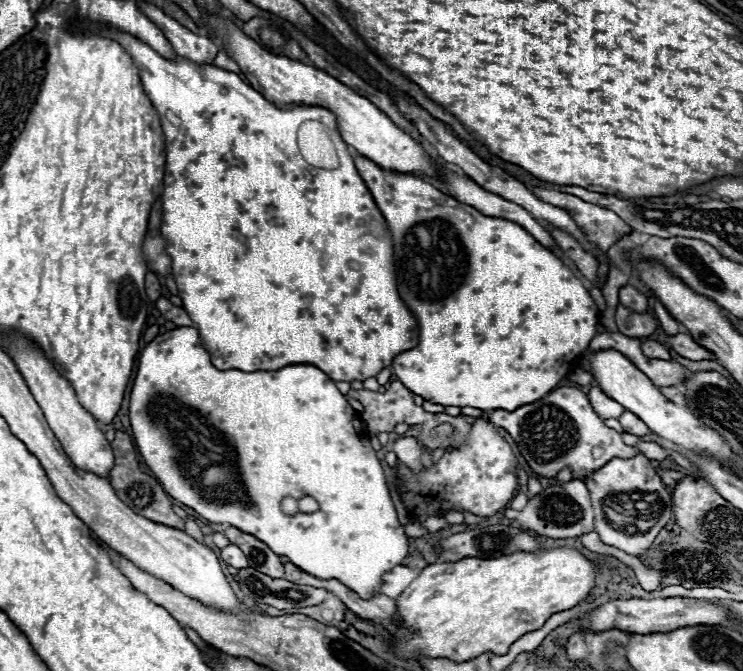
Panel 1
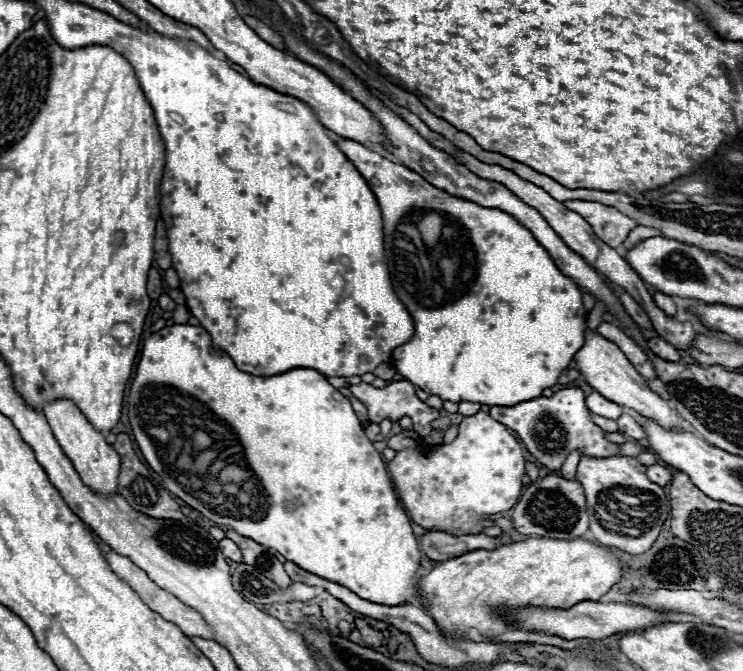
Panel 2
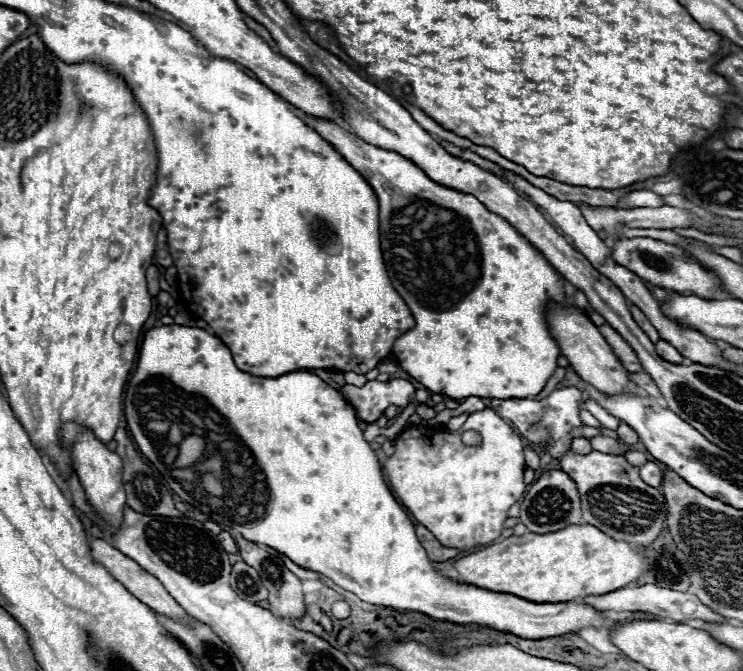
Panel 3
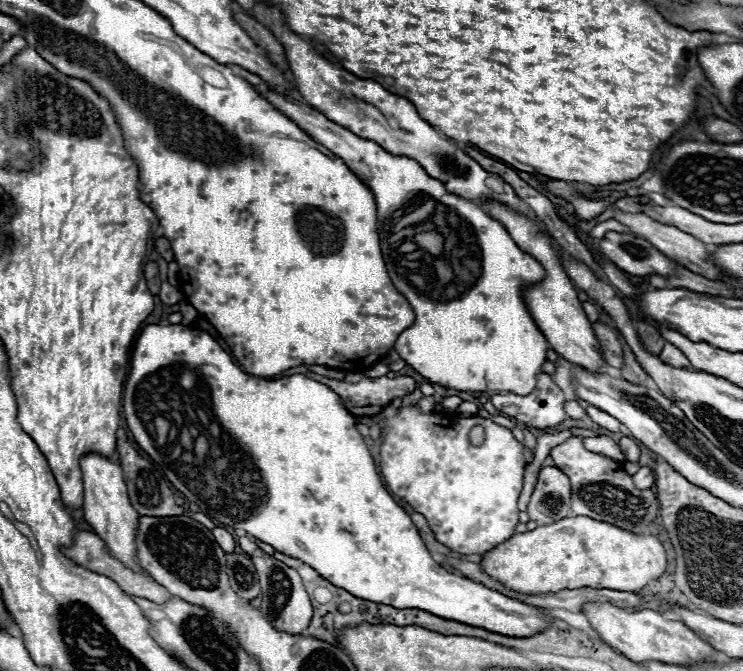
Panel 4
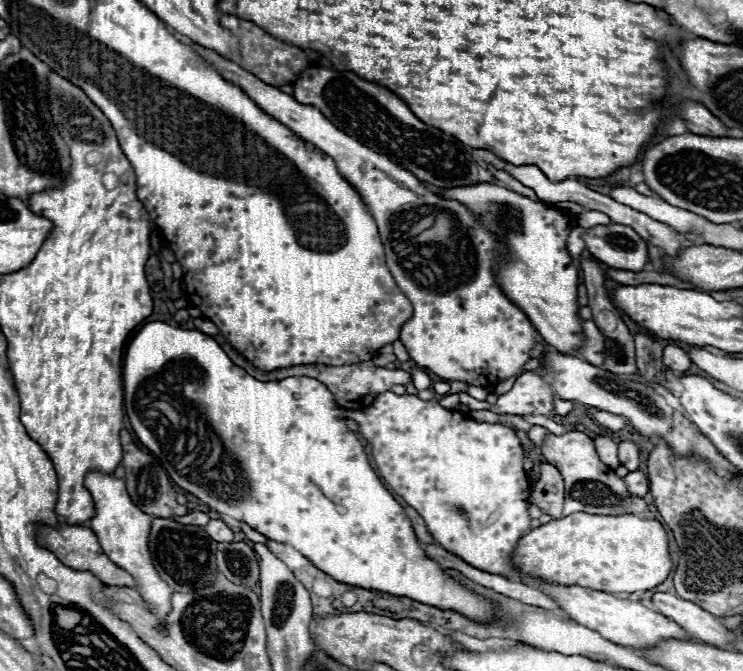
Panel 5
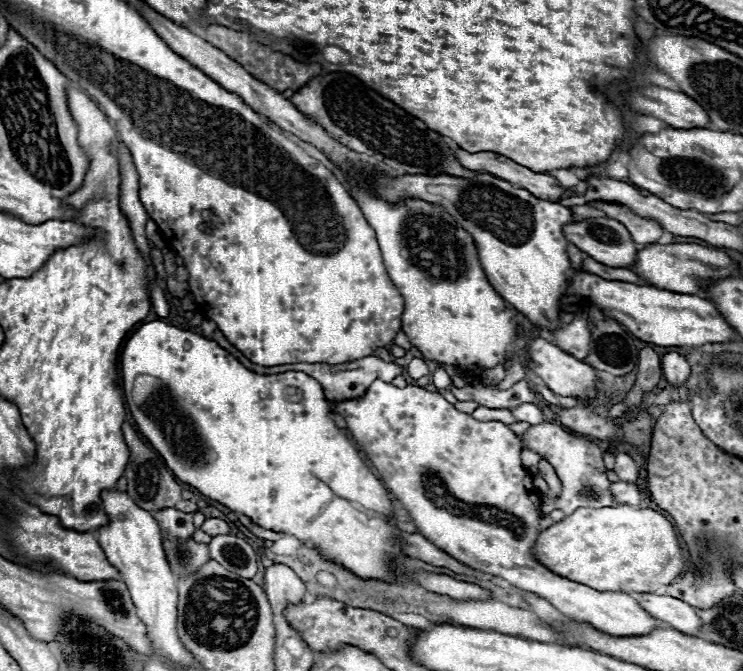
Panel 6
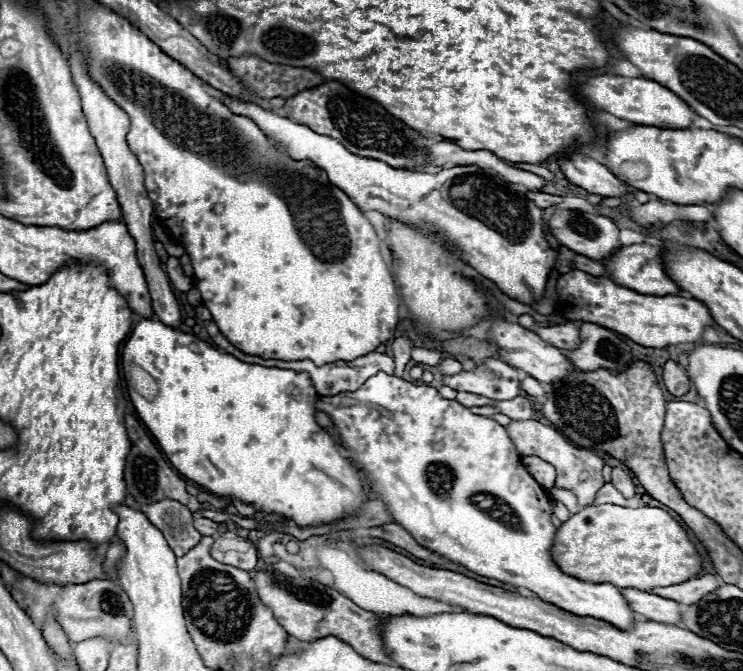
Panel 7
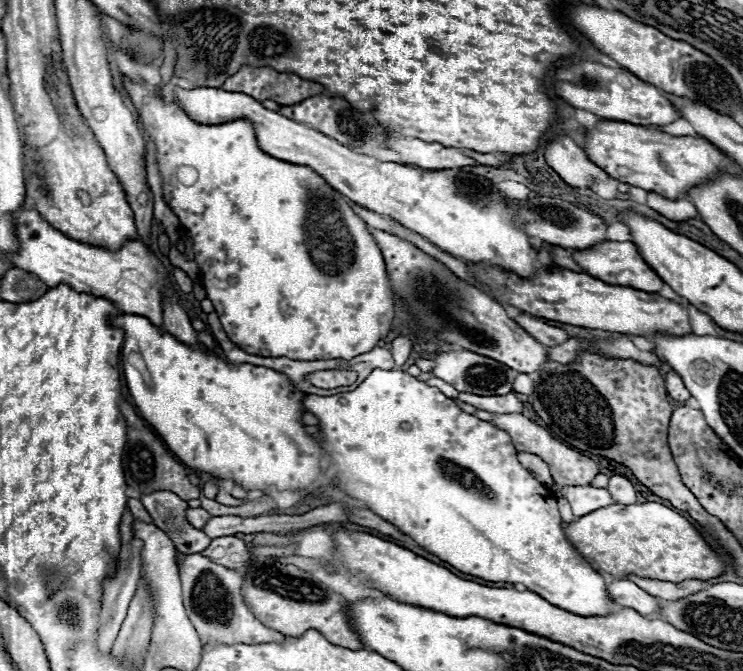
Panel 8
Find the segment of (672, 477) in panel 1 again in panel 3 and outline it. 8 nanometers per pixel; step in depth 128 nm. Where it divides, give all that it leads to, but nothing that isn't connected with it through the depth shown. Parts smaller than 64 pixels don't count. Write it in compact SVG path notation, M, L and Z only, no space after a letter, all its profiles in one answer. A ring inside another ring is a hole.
M646 462L644 466L640 466L640 478L652 486L652 488L658 488L660 482L662 482L662 470L654 464L654 462Z

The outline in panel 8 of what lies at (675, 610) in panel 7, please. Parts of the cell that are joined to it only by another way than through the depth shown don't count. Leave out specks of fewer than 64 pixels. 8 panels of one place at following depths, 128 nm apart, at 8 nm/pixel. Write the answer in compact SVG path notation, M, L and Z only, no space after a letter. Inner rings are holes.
M612 580L610 584L606 584L606 592L618 606L636 608L636 612L640 612L642 616L656 614L660 608L658 598L646 594L630 580Z

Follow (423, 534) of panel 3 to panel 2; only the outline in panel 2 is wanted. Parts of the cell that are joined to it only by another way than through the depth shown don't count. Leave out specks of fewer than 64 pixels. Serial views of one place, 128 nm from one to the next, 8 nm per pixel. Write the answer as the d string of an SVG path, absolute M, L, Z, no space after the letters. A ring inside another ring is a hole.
M426 532L422 536L422 542L420 542L420 548L422 552L432 558L432 560L450 560L450 558L458 558L466 552L472 552L472 550L492 550L492 548L498 548L498 538L490 538L490 536L484 536L484 534L472 534L472 536L450 536L446 532Z

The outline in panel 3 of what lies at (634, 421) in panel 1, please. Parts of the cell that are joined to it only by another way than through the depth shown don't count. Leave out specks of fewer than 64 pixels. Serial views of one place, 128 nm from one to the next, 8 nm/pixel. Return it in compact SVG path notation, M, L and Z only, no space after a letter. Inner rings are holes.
M620 424L618 426L618 438L622 440L622 444L626 444L626 446L634 446L636 442L638 442L638 436L636 436L636 432L632 432L632 428L628 428L628 424Z

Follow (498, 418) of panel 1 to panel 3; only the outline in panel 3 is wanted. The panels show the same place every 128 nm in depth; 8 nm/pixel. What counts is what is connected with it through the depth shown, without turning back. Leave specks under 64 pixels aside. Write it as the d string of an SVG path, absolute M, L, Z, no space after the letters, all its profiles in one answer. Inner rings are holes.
M558 388L550 392L542 400L532 400L532 398L492 398L492 410L500 414L502 418L508 418L522 436L526 436L534 446L546 448L544 452L550 452L552 458L560 458L572 442L570 430L582 426L582 420L578 416L580 410L580 400L582 392L578 388Z

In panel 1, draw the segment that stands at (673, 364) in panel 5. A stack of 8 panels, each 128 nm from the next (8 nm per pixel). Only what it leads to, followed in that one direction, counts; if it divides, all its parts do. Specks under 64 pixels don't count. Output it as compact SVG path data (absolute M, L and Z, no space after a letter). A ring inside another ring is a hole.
M646 340L646 342L642 344L642 352L644 352L646 356L652 356L652 358L670 360L670 350L668 350L664 344L656 342L656 340Z

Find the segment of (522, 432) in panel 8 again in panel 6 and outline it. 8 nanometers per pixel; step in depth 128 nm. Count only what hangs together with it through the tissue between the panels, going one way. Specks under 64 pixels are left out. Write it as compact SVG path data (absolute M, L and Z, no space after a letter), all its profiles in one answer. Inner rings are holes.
M550 422L530 426L526 430L526 434L522 434L520 438L522 438L524 448L540 454L544 460L548 460L556 468L556 474L562 480L562 492L558 498L558 508L562 512L572 514L580 506L602 508L604 504L616 504L612 500L612 494L608 494L610 480L604 474L606 466L602 462L602 450L594 442L588 442L586 438L576 436L576 434L564 430L562 426L556 426Z

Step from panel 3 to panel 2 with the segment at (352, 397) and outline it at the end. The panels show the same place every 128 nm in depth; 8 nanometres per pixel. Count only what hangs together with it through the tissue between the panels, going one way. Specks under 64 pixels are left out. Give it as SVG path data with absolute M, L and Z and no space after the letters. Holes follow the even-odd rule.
M360 382L356 386L350 386L350 392L366 406L370 422L380 424L384 418L390 418L392 422L400 420L402 416L412 418L414 428L421 437L430 434L431 423L438 418L438 410L430 408L416 396L416 388L406 382L390 382L384 388L374 388L368 382Z

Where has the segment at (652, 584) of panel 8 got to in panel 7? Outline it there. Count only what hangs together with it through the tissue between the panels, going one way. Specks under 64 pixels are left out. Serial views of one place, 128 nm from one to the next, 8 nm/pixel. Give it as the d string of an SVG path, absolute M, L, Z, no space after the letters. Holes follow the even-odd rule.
M700 574L684 584L674 584L674 586L662 586L662 588L654 588L650 590L652 594L658 594L658 596L664 596L668 600L676 600L680 604L696 604L696 600L700 600L702 596L714 592L716 588L720 586L718 578L712 576L712 574Z

